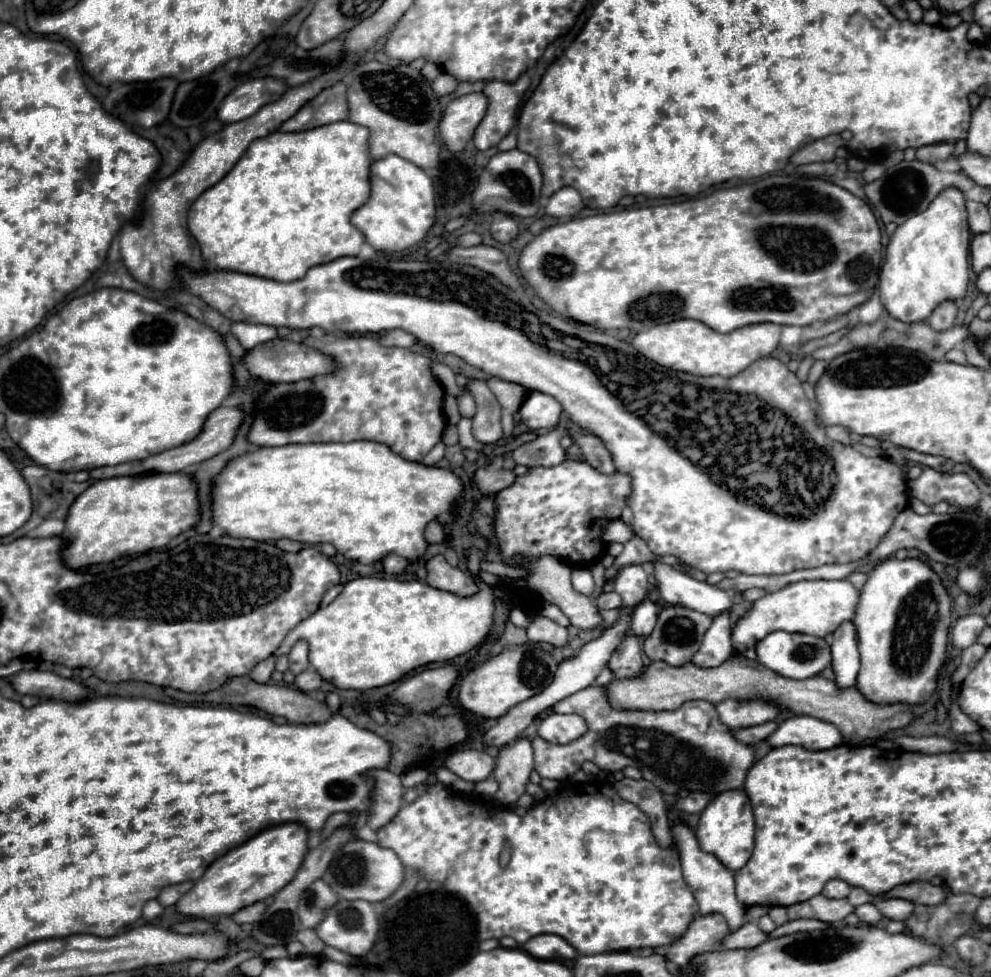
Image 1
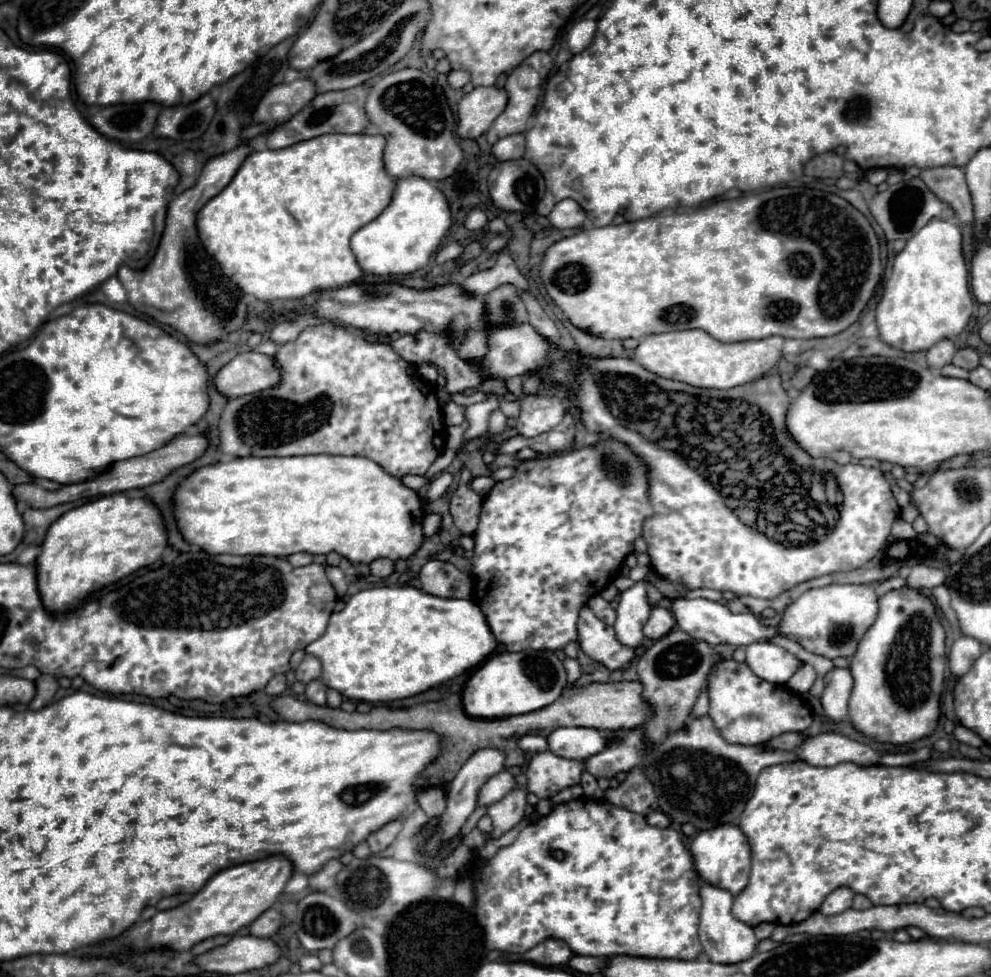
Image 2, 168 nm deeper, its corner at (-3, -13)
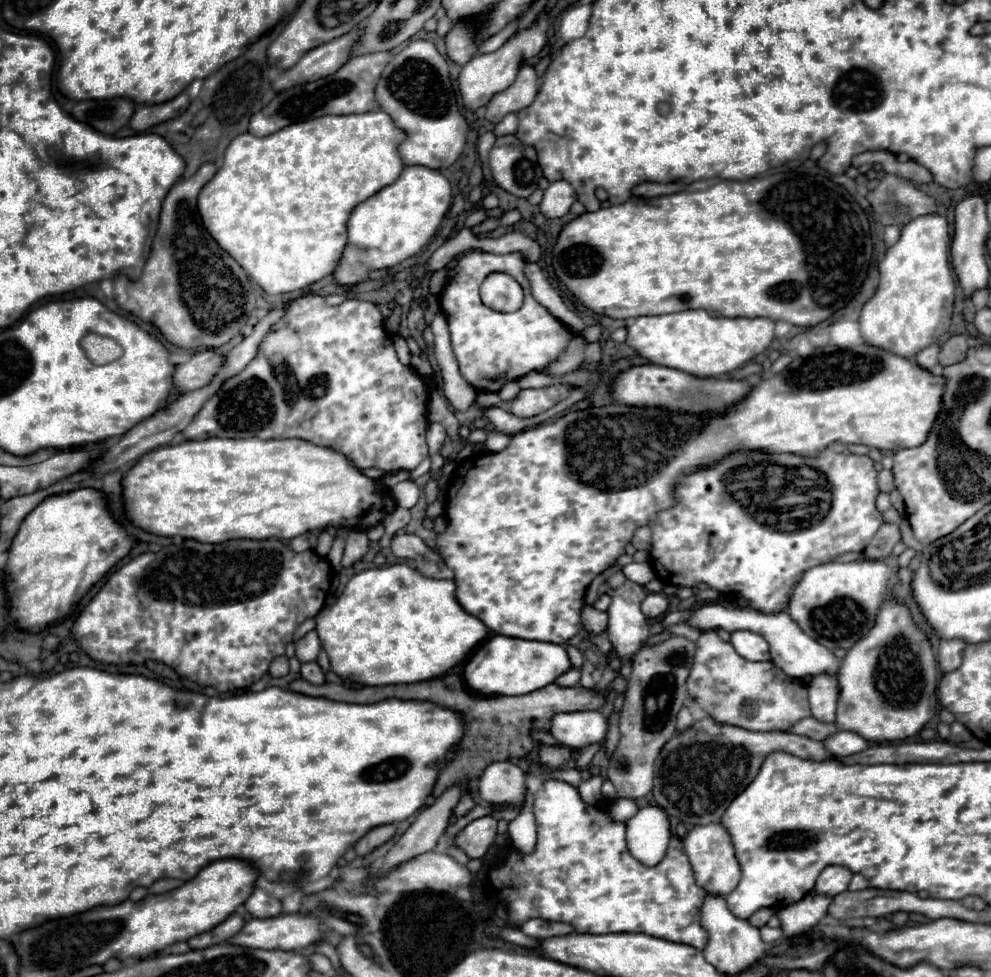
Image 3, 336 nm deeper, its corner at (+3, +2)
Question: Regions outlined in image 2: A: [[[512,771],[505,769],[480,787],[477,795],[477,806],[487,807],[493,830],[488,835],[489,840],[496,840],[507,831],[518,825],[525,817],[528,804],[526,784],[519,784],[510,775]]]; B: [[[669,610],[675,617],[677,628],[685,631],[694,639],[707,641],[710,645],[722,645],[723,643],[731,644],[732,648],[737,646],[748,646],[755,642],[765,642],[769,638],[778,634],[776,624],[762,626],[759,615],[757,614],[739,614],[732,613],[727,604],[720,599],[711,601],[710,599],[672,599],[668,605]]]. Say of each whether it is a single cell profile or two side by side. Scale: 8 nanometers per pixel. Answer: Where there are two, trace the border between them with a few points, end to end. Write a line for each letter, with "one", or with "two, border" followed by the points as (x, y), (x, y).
A: two, border (519, 784), (503, 795), (487, 808)
B: one

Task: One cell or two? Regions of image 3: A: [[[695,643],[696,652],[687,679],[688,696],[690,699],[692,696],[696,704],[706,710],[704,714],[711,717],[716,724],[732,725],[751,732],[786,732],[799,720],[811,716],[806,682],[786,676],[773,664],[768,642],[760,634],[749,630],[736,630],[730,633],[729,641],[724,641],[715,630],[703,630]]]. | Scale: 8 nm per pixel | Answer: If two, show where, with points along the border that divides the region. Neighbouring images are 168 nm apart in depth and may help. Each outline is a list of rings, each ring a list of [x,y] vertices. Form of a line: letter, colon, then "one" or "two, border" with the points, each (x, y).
A: two, border (729, 641), (735, 650), (746, 659), (754, 661), (760, 659), (769, 660)

